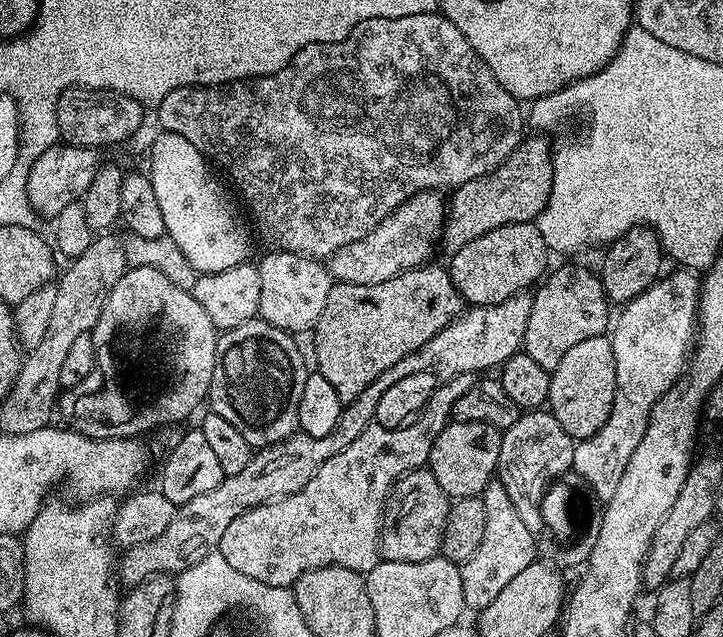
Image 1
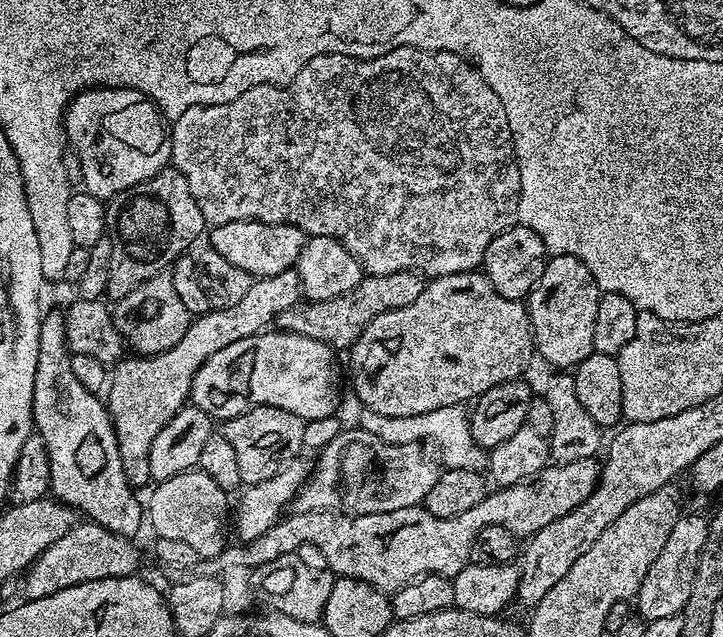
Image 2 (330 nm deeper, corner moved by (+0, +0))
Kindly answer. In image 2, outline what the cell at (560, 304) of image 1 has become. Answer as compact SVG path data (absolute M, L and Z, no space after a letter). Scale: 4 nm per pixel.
M553 256L542 270L542 278L526 298L532 343L540 356L556 370L572 370L590 355L594 346L594 317L602 293L590 270L573 256Z

